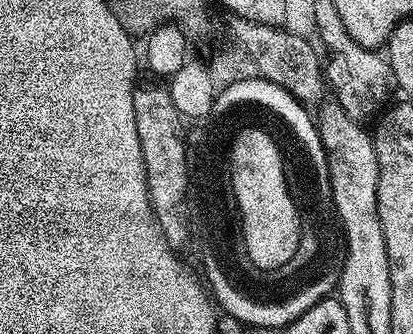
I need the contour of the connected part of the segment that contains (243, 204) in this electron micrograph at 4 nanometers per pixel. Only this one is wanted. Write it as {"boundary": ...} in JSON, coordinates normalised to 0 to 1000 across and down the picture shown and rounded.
{"boundary":[[[596,377],[584,395],[574,398],[564,410],[562,428],[554,434],[554,485],[557,485],[557,521],[559,521],[559,557],[567,563],[569,602],[576,611],[576,638],[584,647],[586,701],[588,701],[588,737],[598,743],[600,772],[610,787],[630,805],[630,811],[668,808],[673,796],[685,796],[709,760],[717,757],[717,743],[726,731],[731,653],[724,623],[712,611],[709,581],[700,569],[700,557],[692,548],[690,488],[685,476],[685,446],[678,440],[676,422],[661,419],[654,410],[656,398],[646,392],[642,380],[610,383],[610,377]]]}

